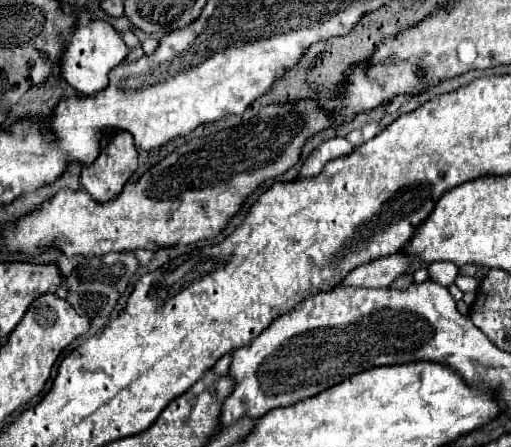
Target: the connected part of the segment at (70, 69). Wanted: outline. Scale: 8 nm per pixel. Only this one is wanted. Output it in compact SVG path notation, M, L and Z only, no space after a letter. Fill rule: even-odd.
M91 20L87 24L79 24L61 56L61 74L63 78L81 94L93 96L107 88L109 72L125 62L129 54L127 44L123 42L121 34L103 20Z

